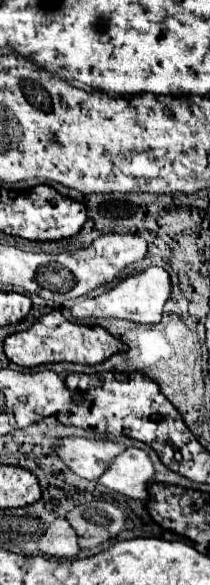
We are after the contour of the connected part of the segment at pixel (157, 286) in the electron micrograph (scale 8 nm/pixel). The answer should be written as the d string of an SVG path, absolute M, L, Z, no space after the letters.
M149 266L135 276L129 276L121 280L115 288L99 294L99 296L89 296L81 298L71 304L71 314L75 318L91 318L91 316L105 316L105 318L121 318L121 320L131 320L139 324L157 324L161 322L163 316L163 306L171 296L171 278L167 270L159 266Z

